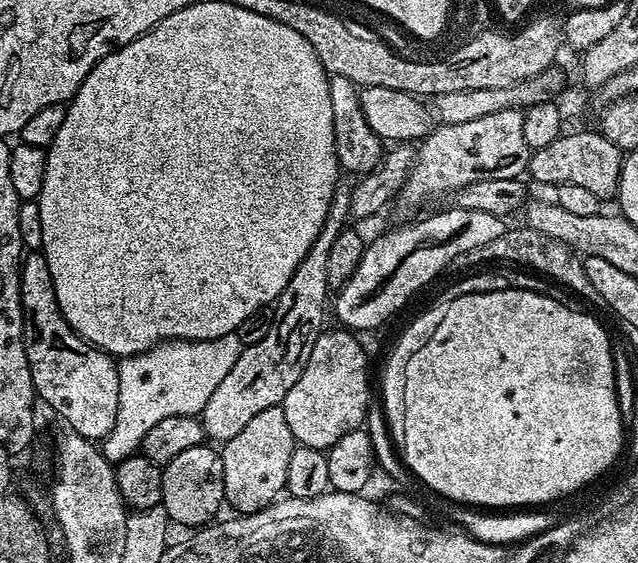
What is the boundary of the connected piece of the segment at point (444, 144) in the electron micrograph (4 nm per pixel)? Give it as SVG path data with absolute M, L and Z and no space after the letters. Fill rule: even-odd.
M518 109L497 111L493 115L481 115L481 119L472 119L469 123L440 124L428 137L424 137L415 154L415 165L407 182L403 184L401 201L407 205L419 205L430 197L454 195L469 183L485 179L509 179L514 181L527 173L527 164L531 161L532 149L525 143L525 134L521 123L522 112Z

